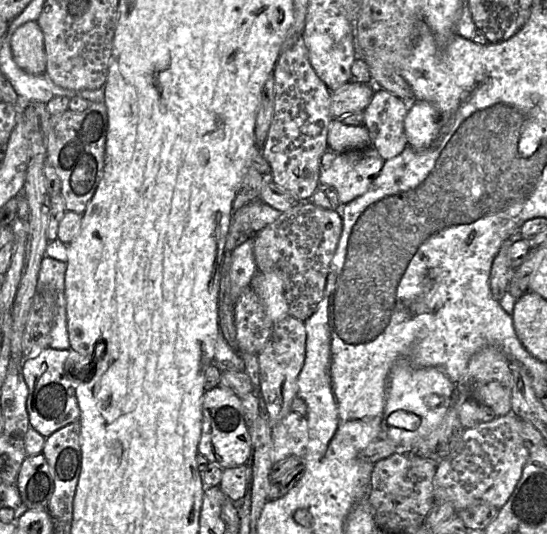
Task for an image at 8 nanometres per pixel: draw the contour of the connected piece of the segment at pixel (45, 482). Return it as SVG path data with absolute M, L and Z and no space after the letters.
M43 453L27 456L16 481L20 498L28 509L46 509L54 491L54 480Z

